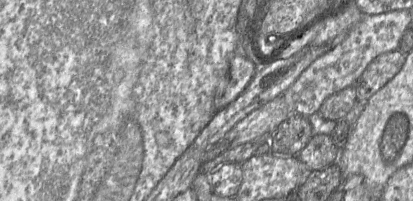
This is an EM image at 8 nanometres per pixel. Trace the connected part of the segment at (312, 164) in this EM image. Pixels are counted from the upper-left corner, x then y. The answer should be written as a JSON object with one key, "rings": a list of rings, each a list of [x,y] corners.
{"rings":[[[315,134],[297,157],[308,171],[316,171],[334,164],[339,152],[330,135]]]}

